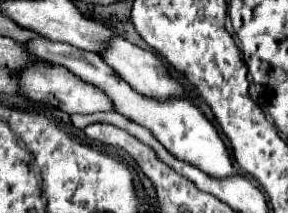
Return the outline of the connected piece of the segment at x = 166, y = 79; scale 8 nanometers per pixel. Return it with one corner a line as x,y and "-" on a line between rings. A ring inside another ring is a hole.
115,35
111,39
111,45
107,47
107,51
105,51
103,57
105,57
105,63
109,67
113,67
133,87
133,91
139,91
141,95
157,99
157,101
165,101
165,99
187,99
185,97
187,95
185,87
169,73
169,69
163,63
163,59
159,55
155,55
153,51
141,49
141,47
125,41
123,37

